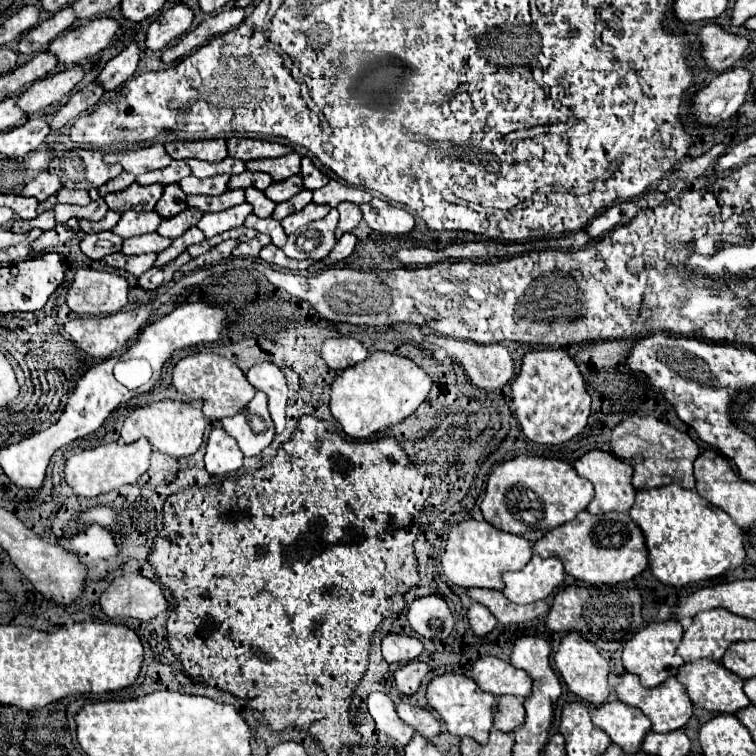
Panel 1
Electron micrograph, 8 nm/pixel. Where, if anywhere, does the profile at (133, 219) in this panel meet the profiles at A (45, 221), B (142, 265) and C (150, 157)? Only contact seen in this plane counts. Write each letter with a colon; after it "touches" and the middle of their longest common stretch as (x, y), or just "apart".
A: apart
B: apart
C: apart

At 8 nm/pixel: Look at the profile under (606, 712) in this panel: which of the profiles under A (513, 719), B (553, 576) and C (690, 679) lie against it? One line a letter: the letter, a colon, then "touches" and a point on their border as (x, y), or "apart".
A: apart
B: apart
C: apart

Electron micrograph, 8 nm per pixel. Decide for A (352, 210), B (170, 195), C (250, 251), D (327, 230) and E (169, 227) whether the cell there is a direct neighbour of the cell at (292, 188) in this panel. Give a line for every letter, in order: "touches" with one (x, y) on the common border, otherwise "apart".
A: apart
B: apart
C: apart
D: apart
E: apart

